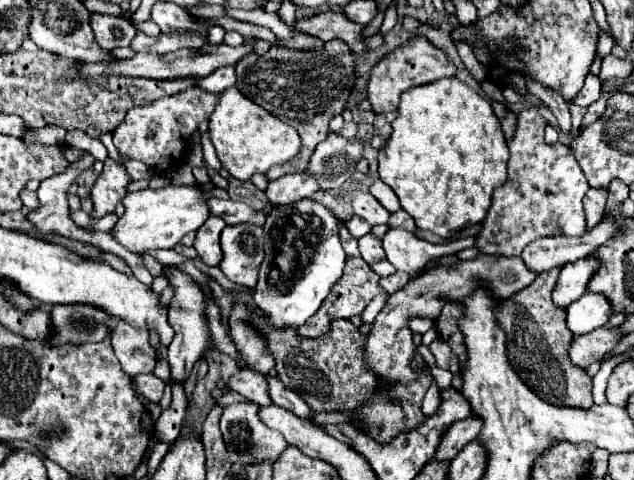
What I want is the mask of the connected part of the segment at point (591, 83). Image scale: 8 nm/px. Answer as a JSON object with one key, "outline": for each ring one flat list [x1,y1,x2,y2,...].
{"outline":[[588,74,586,82,584,82,584,86,580,90,580,94,576,94,576,98,572,100,572,104,588,108,592,102,596,102,600,98,600,86,602,86,602,82,598,80,598,76]]}

